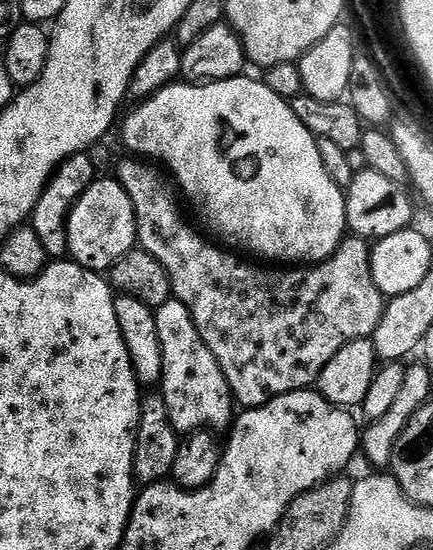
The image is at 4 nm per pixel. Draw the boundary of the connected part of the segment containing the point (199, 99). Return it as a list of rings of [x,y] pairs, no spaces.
[[[247,78],[216,83],[170,83],[122,116],[123,143],[132,156],[158,161],[166,168],[182,196],[203,218],[202,226],[220,244],[263,261],[276,259],[279,265],[324,262],[348,234],[348,196],[343,196],[344,188],[325,165],[320,140],[305,129],[290,102],[258,78]]]

